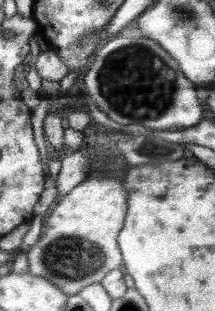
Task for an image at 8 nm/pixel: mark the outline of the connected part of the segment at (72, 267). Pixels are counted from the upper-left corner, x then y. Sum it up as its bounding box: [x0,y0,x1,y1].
[26,176,128,295]

